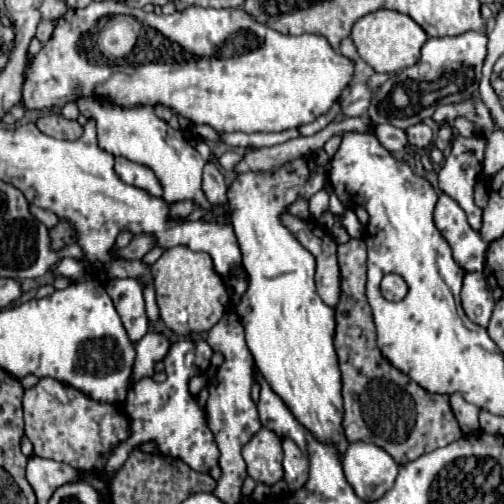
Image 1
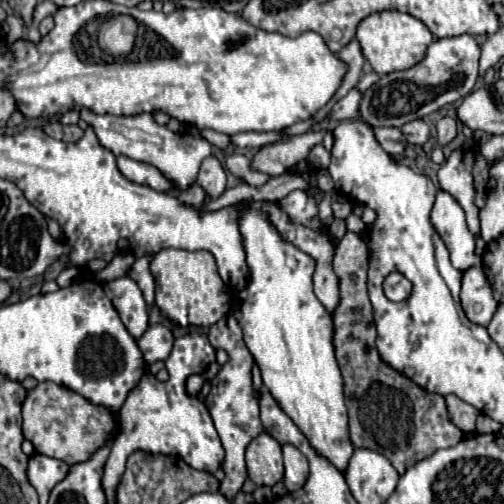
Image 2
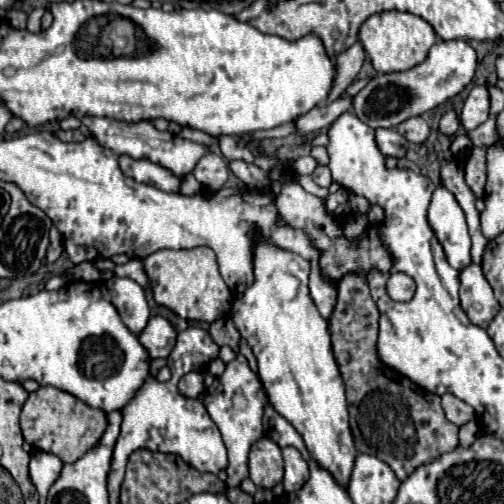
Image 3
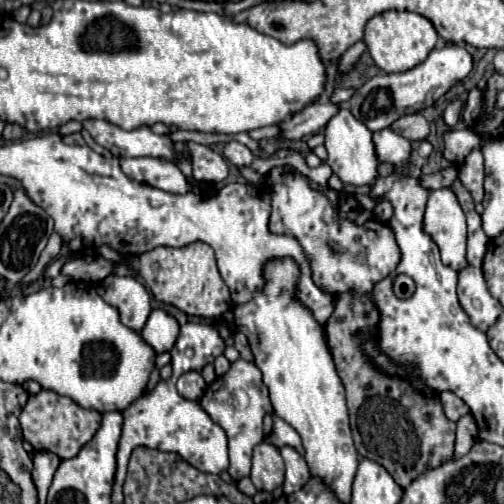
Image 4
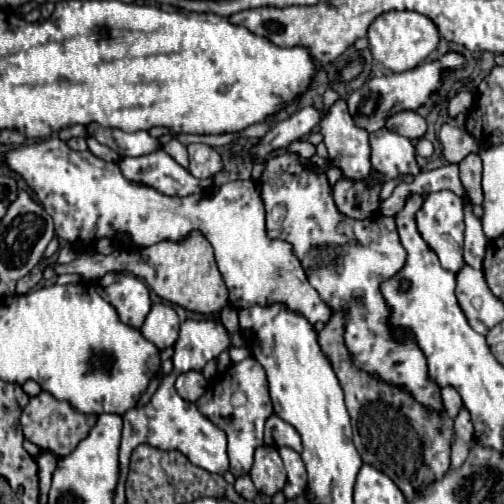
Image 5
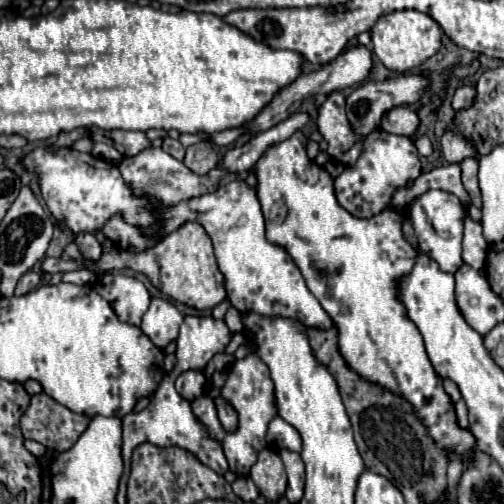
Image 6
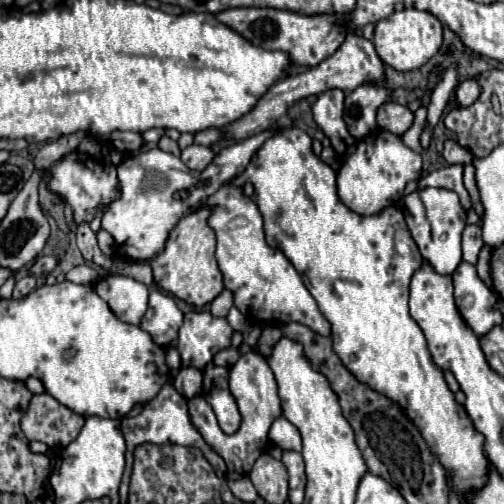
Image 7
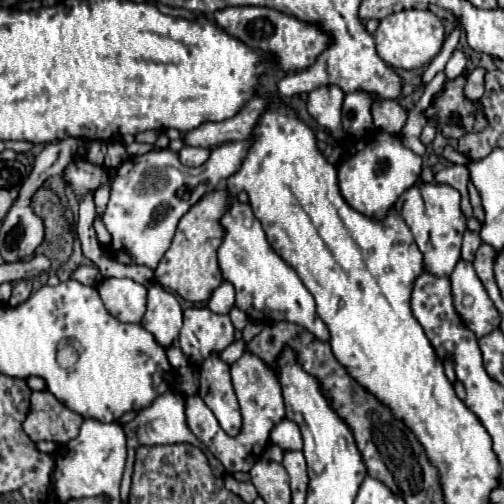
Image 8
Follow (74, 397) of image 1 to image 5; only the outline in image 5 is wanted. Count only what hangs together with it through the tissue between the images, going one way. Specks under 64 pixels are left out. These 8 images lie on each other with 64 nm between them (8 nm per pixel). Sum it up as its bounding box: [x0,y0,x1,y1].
[20,392,96,456]

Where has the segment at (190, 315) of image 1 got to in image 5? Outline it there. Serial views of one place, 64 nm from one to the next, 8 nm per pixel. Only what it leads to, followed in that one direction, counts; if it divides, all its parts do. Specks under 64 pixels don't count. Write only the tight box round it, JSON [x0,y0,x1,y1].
[48,232,228,314]

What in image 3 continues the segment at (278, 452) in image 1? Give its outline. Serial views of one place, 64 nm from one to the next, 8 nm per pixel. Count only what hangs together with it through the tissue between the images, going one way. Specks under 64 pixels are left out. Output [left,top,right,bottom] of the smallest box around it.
[250,438,284,488]

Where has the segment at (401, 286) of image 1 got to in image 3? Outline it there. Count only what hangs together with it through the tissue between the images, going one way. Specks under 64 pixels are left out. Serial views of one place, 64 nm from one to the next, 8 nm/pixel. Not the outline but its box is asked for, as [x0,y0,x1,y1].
[388,274,416,300]

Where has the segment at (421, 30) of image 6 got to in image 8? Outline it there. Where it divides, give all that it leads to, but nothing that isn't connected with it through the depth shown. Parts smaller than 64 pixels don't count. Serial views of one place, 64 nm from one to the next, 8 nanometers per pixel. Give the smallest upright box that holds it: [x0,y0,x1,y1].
[374,10,444,70]

